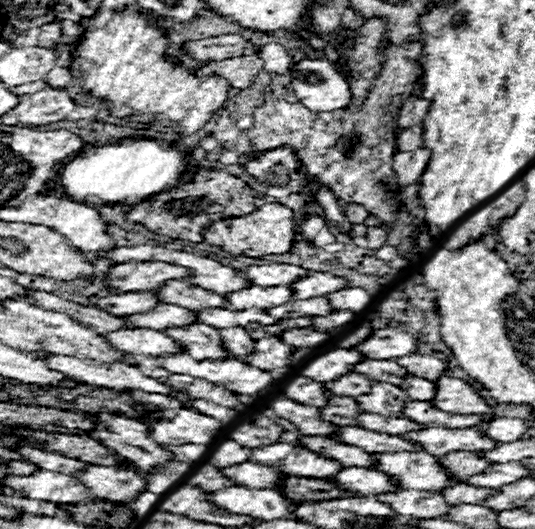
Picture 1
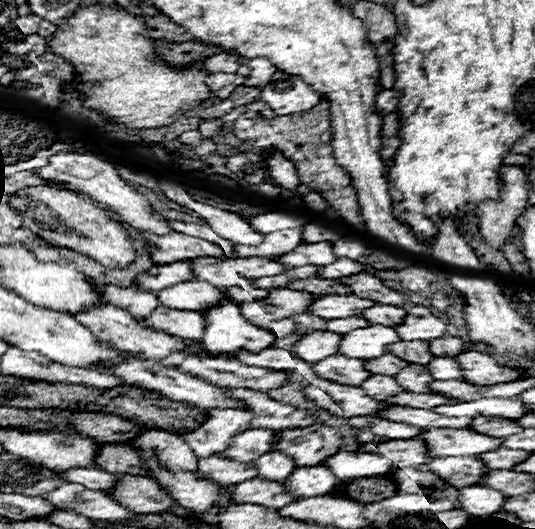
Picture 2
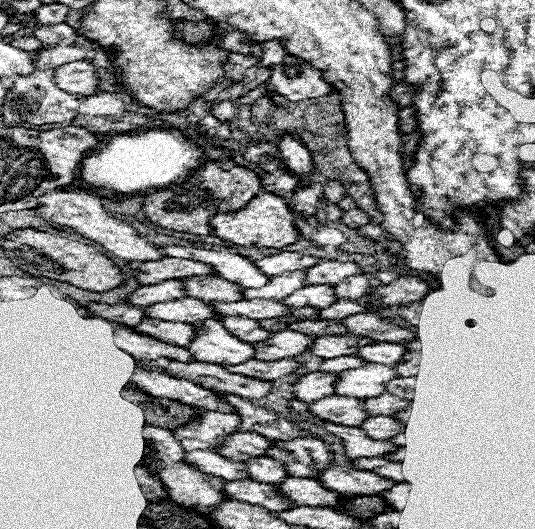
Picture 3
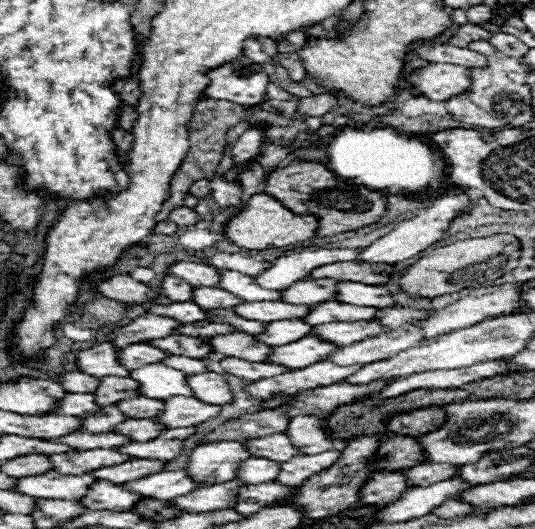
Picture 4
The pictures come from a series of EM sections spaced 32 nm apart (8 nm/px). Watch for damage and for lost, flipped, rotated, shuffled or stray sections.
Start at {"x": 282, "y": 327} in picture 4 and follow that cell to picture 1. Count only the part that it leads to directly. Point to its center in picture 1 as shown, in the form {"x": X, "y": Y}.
{"x": 236, "y": 340}

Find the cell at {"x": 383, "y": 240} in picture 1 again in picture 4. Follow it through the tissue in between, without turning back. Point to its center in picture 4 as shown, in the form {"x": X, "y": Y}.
{"x": 185, "y": 216}

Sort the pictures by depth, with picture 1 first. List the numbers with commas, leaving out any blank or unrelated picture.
1, 2, 3, 4

